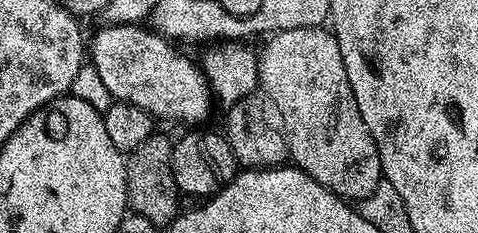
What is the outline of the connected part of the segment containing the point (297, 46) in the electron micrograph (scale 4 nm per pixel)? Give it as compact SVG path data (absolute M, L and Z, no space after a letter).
M320 26L276 32L268 40L271 41L264 46L263 52L261 48L257 56L259 83L270 107L274 111L276 108L283 119L281 131L287 137L287 151L294 167L300 168L321 182L321 186L348 202L369 198L369 194L377 190L380 180L384 179L383 167L377 146L357 110L357 98L353 98L353 90L345 74L345 62L341 58L341 46L337 46L335 33Z

